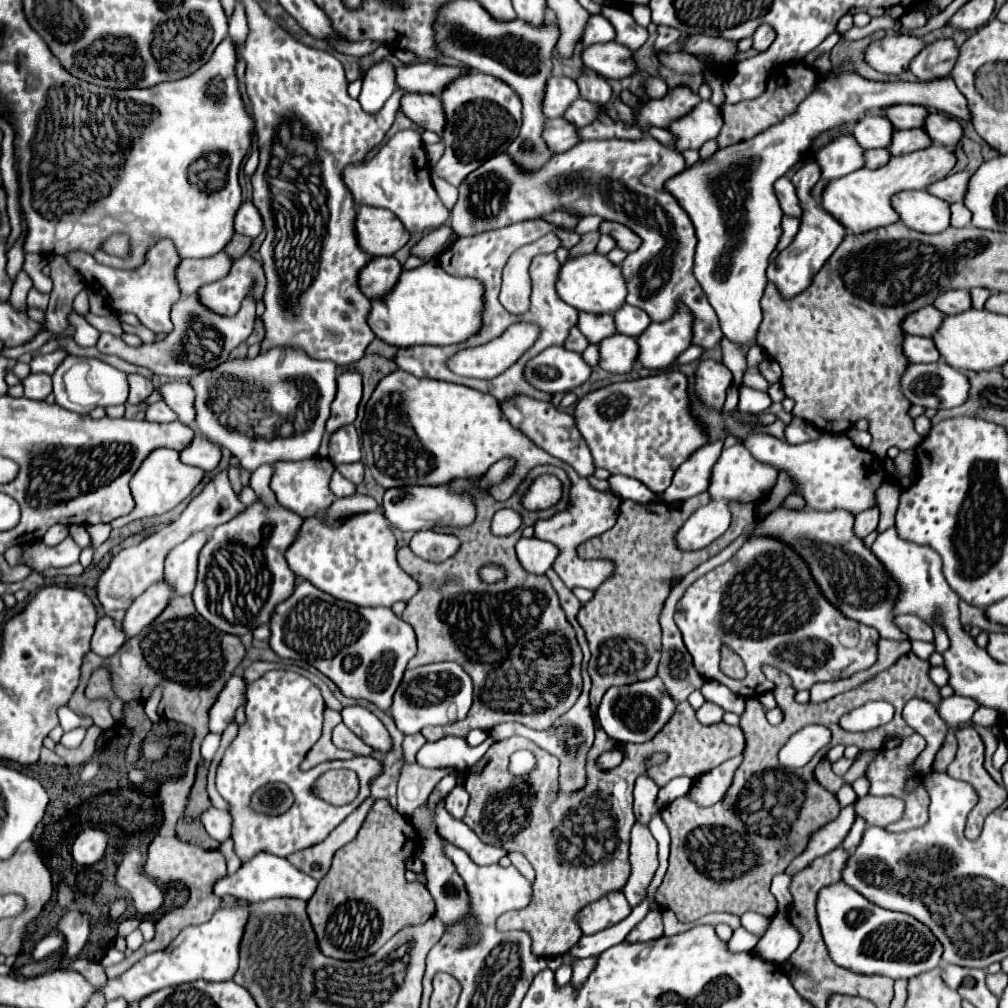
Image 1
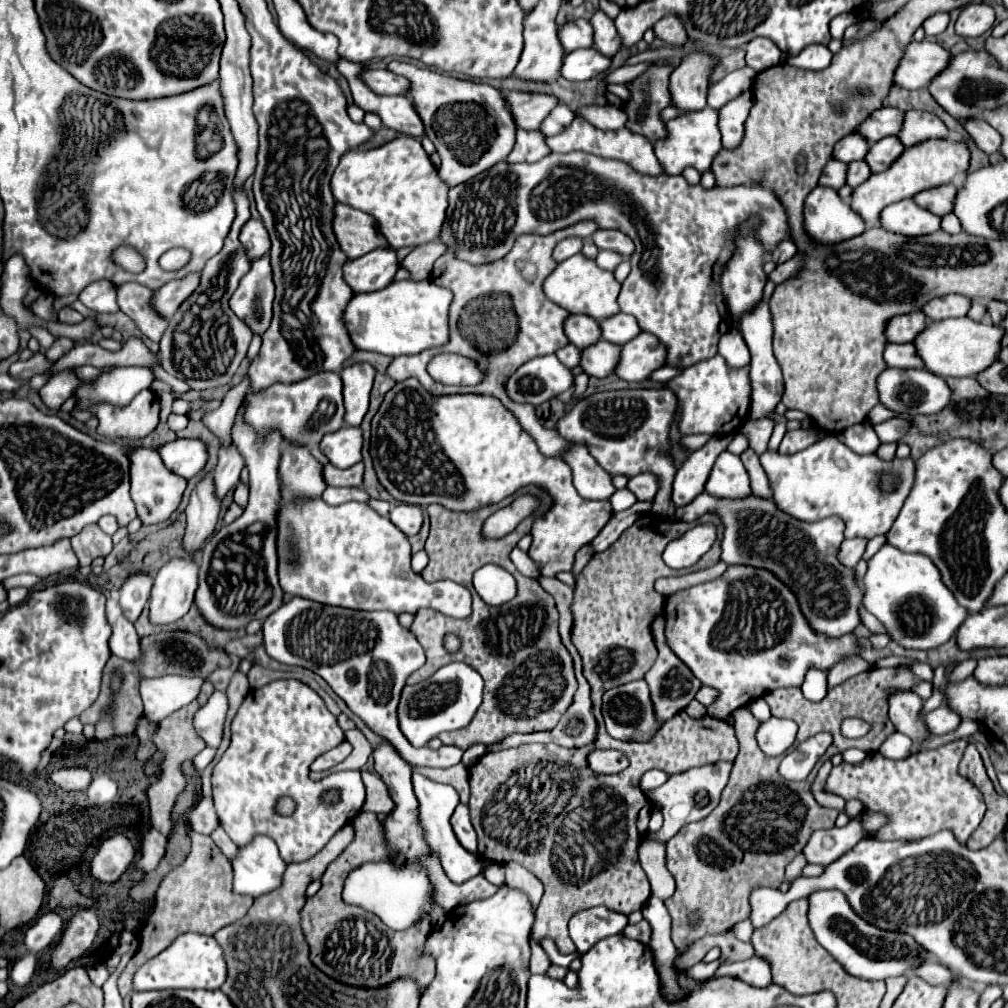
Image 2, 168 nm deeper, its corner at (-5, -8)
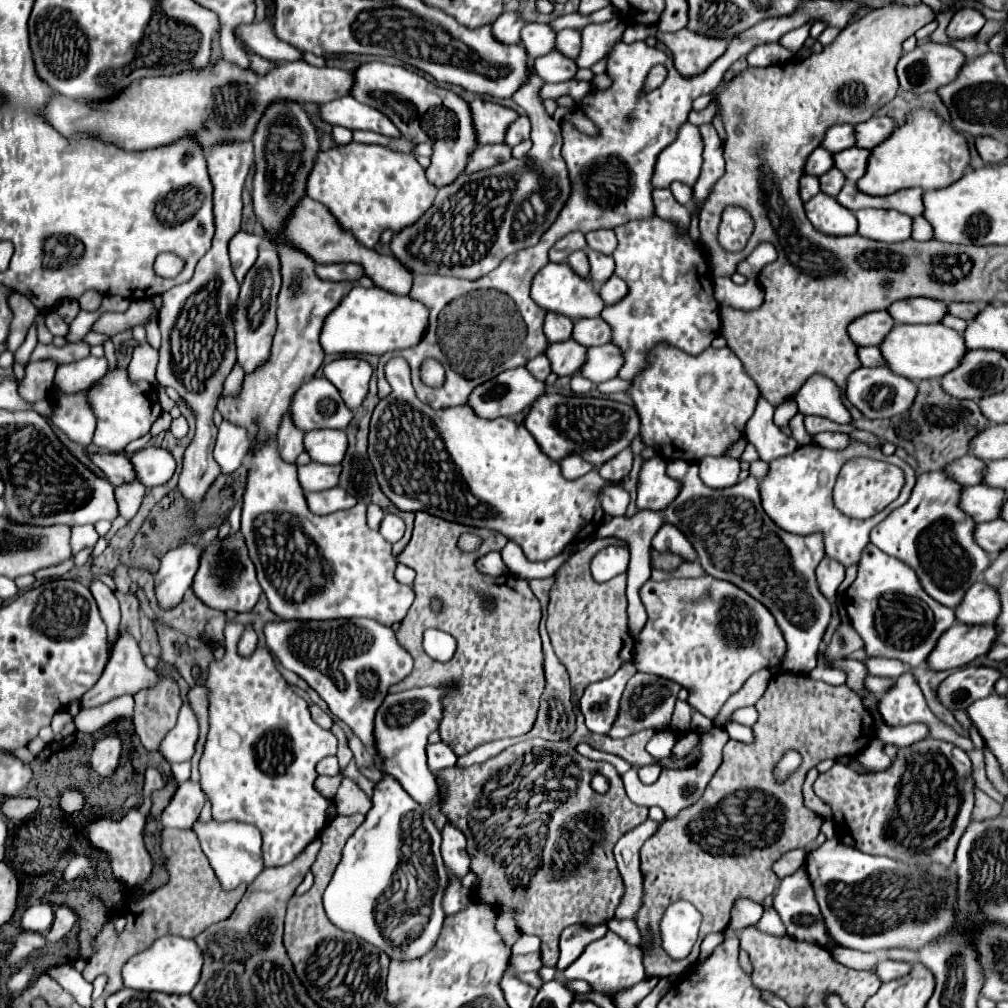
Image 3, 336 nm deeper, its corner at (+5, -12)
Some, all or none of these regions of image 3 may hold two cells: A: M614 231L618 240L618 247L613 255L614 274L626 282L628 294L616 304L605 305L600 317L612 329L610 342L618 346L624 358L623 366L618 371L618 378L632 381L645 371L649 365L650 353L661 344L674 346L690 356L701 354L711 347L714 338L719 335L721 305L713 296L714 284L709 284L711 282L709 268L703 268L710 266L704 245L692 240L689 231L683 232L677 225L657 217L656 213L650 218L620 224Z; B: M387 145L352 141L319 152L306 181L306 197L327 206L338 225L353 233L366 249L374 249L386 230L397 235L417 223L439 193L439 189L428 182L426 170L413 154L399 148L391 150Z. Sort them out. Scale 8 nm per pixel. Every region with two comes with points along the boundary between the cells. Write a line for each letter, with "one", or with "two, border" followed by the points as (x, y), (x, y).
A: one
B: one

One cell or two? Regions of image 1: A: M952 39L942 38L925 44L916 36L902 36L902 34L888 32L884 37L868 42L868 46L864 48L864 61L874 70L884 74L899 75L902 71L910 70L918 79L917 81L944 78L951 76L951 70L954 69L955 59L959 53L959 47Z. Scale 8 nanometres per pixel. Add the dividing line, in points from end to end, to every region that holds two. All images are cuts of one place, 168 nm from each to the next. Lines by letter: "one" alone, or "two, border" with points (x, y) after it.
A: two, border (925, 44), (908, 63), (909, 69)

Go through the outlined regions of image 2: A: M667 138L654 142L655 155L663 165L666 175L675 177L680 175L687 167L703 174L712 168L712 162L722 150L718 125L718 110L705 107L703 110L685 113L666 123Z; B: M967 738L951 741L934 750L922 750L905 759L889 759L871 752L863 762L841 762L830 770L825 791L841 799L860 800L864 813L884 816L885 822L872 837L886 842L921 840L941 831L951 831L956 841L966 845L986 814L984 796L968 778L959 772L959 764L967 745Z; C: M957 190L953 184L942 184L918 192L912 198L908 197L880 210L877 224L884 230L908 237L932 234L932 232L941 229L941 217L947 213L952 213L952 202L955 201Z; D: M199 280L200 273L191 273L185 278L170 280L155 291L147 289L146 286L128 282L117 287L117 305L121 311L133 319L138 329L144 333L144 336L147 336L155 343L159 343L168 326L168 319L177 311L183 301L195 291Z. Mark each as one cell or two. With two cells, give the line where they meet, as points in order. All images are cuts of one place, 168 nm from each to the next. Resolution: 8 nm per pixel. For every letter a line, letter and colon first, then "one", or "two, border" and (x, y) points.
A: one
B: one
C: two, border (911, 199), (920, 207), (928, 209), (940, 217)
D: two, border (153, 291), (149, 300), (150, 307), (158, 315), (167, 319)

